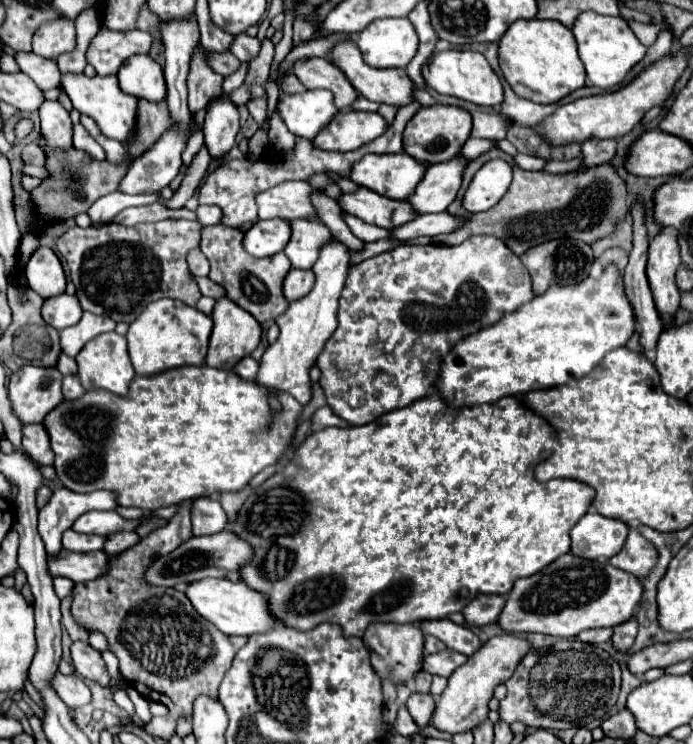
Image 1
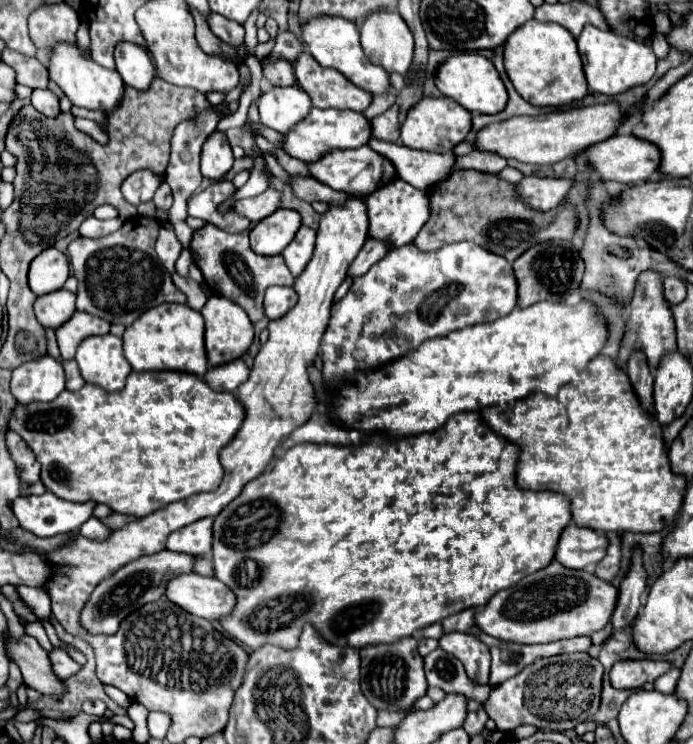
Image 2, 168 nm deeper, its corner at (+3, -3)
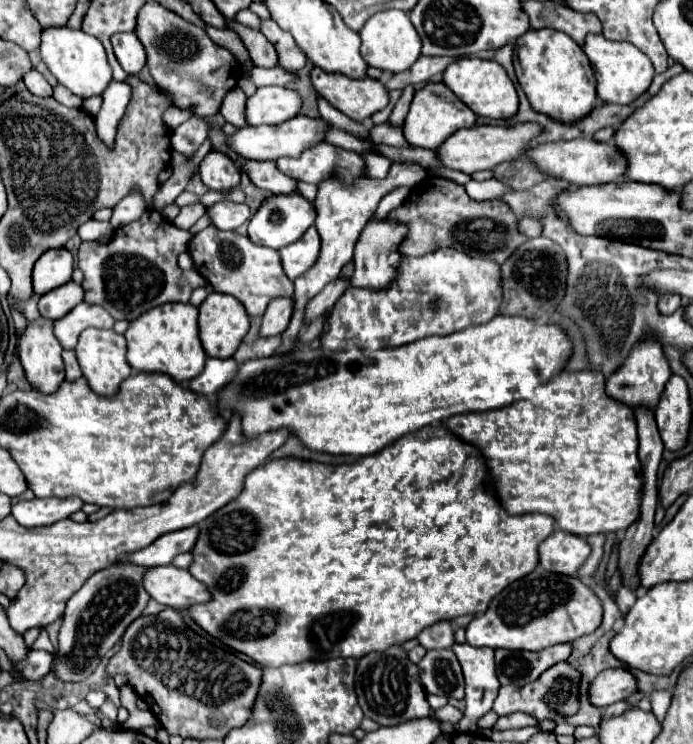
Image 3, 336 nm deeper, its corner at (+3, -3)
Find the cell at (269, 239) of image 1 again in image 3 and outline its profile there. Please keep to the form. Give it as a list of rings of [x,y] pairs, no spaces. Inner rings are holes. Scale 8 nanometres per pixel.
[[[294,193],[294,195],[272,195],[270,199],[266,199],[260,205],[256,215],[250,219],[248,237],[256,245],[264,245],[264,247],[270,247],[270,249],[282,249],[282,247],[298,241],[306,233],[306,229],[314,225],[314,219],[316,219],[314,203],[304,199],[300,193]]]

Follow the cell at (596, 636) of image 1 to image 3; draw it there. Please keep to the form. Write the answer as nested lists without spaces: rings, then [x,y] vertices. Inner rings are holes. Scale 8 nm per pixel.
[[[568,643],[552,645],[542,651],[508,651],[496,649],[496,675],[500,685],[516,685],[522,687],[532,683],[552,665],[566,661],[572,647]]]

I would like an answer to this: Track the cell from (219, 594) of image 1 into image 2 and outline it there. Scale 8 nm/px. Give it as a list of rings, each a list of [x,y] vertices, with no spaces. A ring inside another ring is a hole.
[[[186,573],[172,579],[166,587],[166,597],[192,615],[214,623],[234,609],[234,593],[222,581],[198,573]]]

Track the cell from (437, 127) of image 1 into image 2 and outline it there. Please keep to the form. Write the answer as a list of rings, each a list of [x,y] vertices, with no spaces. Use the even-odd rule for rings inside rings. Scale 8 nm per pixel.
[[[422,97],[416,107],[412,107],[406,115],[404,125],[400,127],[400,139],[410,149],[422,149],[422,151],[434,151],[434,153],[446,153],[452,151],[458,143],[462,143],[470,133],[470,113],[454,103],[454,99],[448,97]]]

